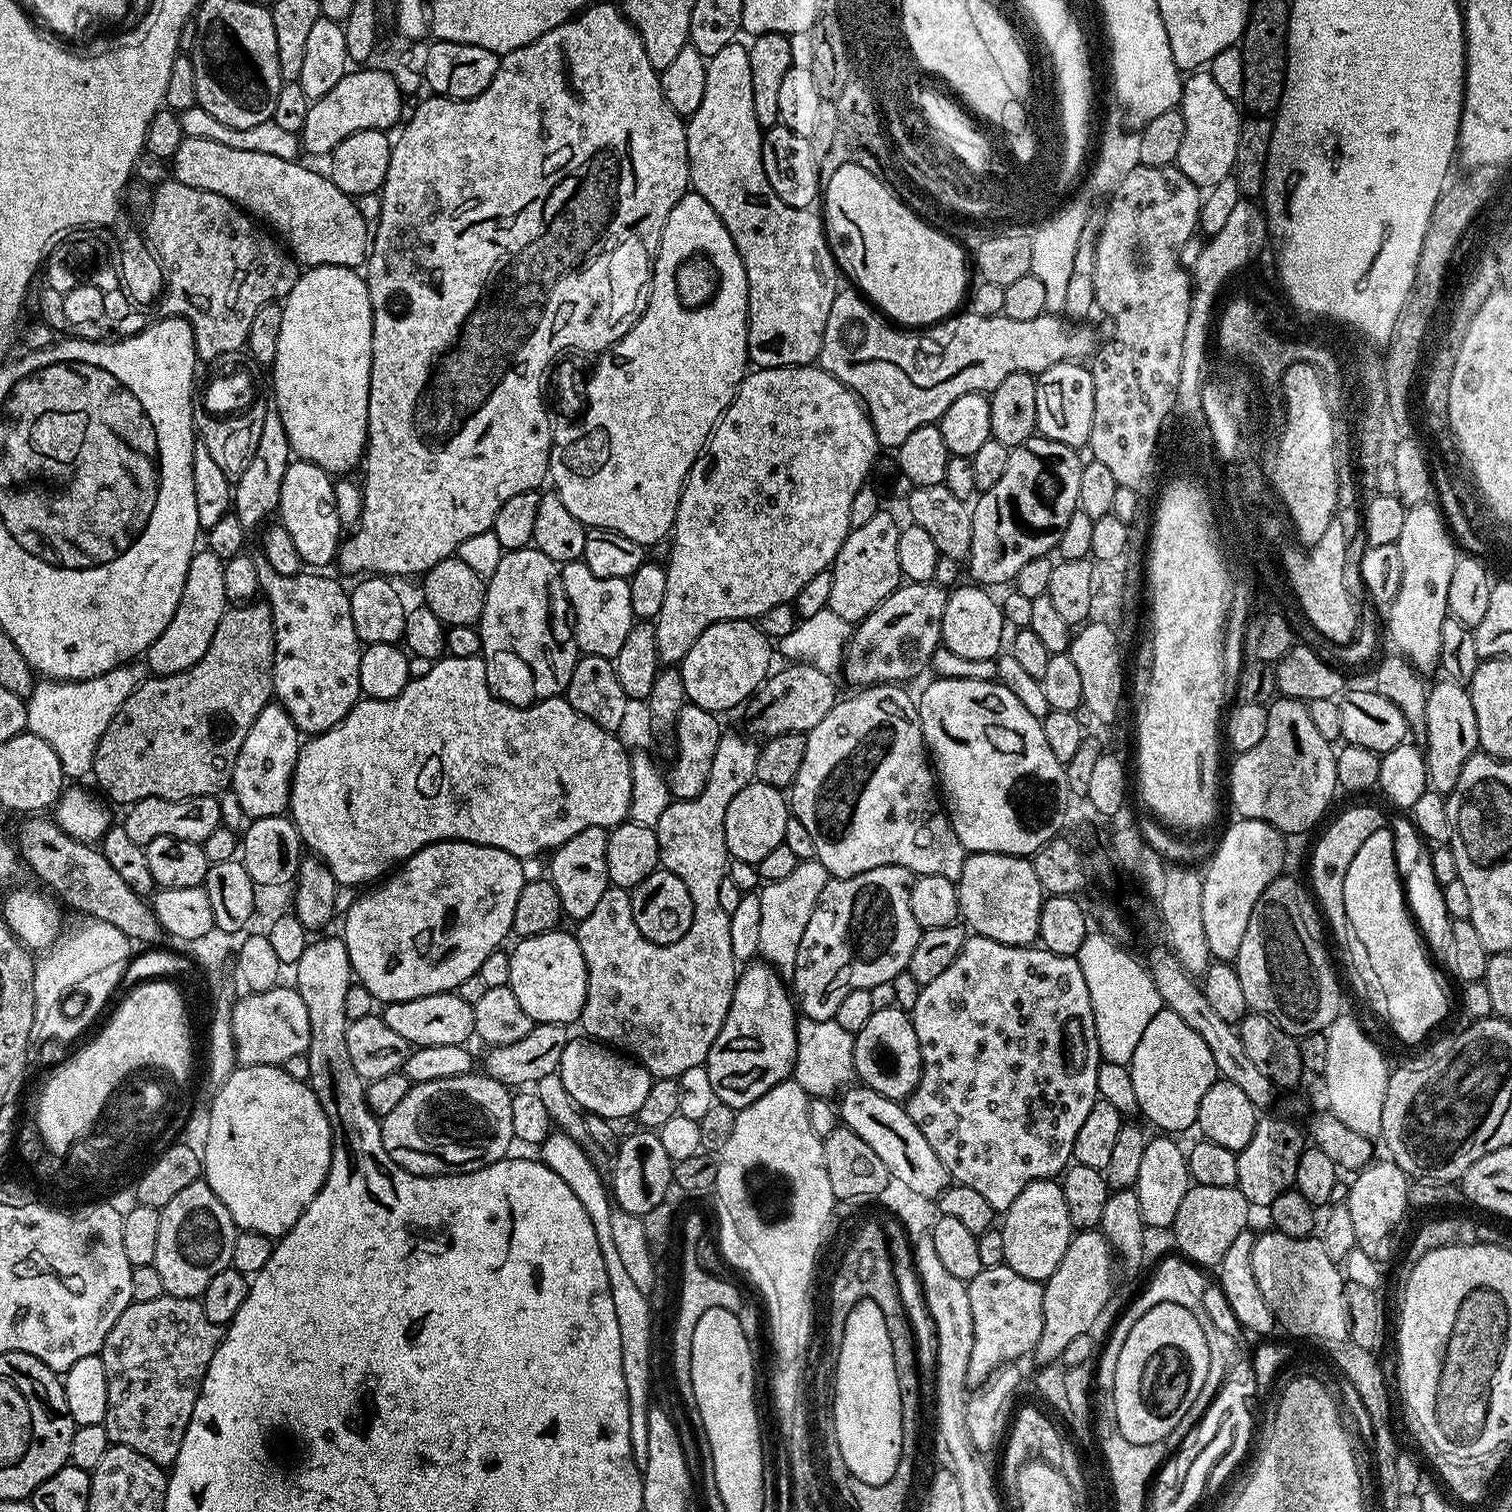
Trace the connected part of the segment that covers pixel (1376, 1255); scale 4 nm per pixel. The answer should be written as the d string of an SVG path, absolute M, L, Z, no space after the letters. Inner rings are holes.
M1390 1158L1377 1159L1357 1171L1348 1184L1348 1209L1354 1221L1356 1248L1366 1253L1371 1260L1383 1262L1392 1256L1392 1231L1404 1220L1404 1211L1409 1211L1407 1202L1410 1177Z

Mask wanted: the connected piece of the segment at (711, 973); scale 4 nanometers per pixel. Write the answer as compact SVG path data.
M725 731L718 742L718 750L714 750L714 766L710 766L710 778L706 778L706 786L702 786L702 794L698 794L689 800L673 799L666 806L666 810L662 810L662 818L658 818L656 823L656 837L658 838L662 868L666 871L672 871L684 881L686 889L690 890L691 901L694 902L694 918L690 930L672 945L654 945L647 941L636 927L630 926L625 905L623 903L620 905L619 898L612 896L616 894L604 895L598 901L598 906L594 906L594 911L587 918L579 921L574 928L578 946L582 946L582 958L586 962L586 974L588 975L588 997L578 1021L579 1027L584 1027L583 1035L635 1058L653 1078L677 1079L685 1074L686 1070L703 1065L710 1054L710 1046L714 1046L714 1038L718 1038L718 1030L722 1030L722 1026L726 1022L726 1014L730 1010L730 1002L734 998L734 986L738 979L738 963L730 942L731 918L726 910L722 910L721 903L718 902L718 890L721 889L721 882L726 877L730 859L726 846L726 810L730 806L730 802L734 802L734 794L738 794L738 790L742 790L746 785L756 780L756 767L758 766L760 749L755 739L749 738L747 735L744 736L739 736L736 732Z

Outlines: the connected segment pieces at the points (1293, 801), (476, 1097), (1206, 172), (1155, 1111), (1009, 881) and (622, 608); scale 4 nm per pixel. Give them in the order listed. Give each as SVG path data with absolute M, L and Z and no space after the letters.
M1287 698L1273 699L1272 703L1267 705L1268 717L1266 718L1266 734L1262 737L1262 742L1254 746L1254 750L1246 750L1235 757L1236 761L1232 764L1232 777L1228 780L1228 788L1232 791L1232 804L1236 807L1235 815L1245 820L1261 820L1267 824L1272 824L1282 834L1288 832L1304 832L1307 828L1312 828L1320 819L1325 819L1324 811L1328 808L1328 803L1332 800L1332 795L1338 792L1336 783L1336 752L1333 745L1322 734L1318 734L1318 729L1314 727L1314 722L1310 722L1307 703L1298 700L1289 700Z
M471 1071L464 1076L438 1078L434 1082L413 1084L412 1089L406 1094L406 1098L402 1098L402 1102L398 1102L398 1106L394 1106L394 1110L390 1110L390 1114L382 1117L380 1120L382 1146L386 1150L386 1154L390 1154L390 1158L394 1162L398 1162L398 1166L402 1166L407 1172L413 1172L415 1176L449 1176L452 1172L482 1170L494 1162L505 1159L509 1155L508 1147L514 1144L514 1118L510 1114L510 1102L512 1101L513 1093L510 1091L509 1085L498 1082L486 1074L476 1075L477 1073L475 1071Z
M1196 70L1185 75L1182 80L1184 89L1180 95L1179 109L1186 122L1186 135L1178 149L1175 167L1180 169L1197 188L1207 190L1233 175L1238 154L1238 134L1242 115L1237 101L1226 98L1226 93L1214 82L1207 70Z
M1162 1010L1150 1018L1150 1026L1142 1033L1142 1042L1134 1050L1130 1065L1134 1082L1134 1098L1138 1098L1139 1115L1164 1134L1184 1132L1195 1125L1198 1118L1198 1102L1202 1102L1206 1090L1218 1079L1214 1057L1210 1048L1178 1014Z
M993 852L965 855L956 893L963 923L969 929L972 927L975 935L1003 944L1032 946L1037 943L1038 922L1046 893L1034 874L1031 859Z
M583 559L571 560L570 563L563 565L560 574L565 596L571 608L579 651L586 656L616 657L634 623L630 610L630 586L627 580L598 578L598 574L593 574Z

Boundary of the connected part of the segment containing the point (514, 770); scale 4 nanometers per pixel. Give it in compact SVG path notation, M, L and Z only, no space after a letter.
M445 655L433 663L430 674L417 680L409 679L402 694L389 700L361 698L352 707L350 714L346 714L346 718L338 722L338 726L309 735L301 743L292 775L292 789L288 795L290 819L296 825L303 847L315 856L330 874L334 874L336 883L340 886L364 884L367 880L379 881L388 872L387 868L395 869L415 852L437 844L439 840L465 840L471 844L506 850L521 858L536 856L543 848L559 848L561 844L574 838L574 834L587 828L611 830L629 819L632 761L629 749L624 749L620 738L617 733L602 730L602 726L578 714L578 710L574 710L574 706L570 706L570 702L563 695L550 697L548 700L537 700L527 706L517 706L500 700L487 682L487 668L482 655L474 658Z

